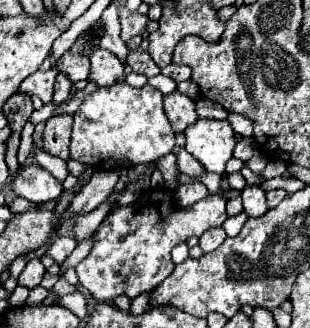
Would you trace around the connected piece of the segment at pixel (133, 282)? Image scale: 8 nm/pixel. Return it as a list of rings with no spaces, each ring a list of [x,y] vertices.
[[[146,191],[138,203],[130,207],[116,207],[110,211],[94,235],[92,253],[75,267],[79,282],[90,291],[96,301],[112,301],[118,295],[134,299],[160,285],[174,261],[170,259],[172,247],[192,235],[202,235],[212,227],[226,221],[226,199],[208,195],[194,203],[194,209],[176,209],[172,197],[164,191]]]

